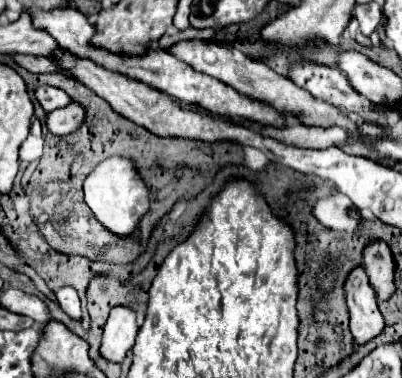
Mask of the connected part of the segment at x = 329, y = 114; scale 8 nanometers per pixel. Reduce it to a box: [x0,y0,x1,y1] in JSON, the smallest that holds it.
[166,40,356,132]

